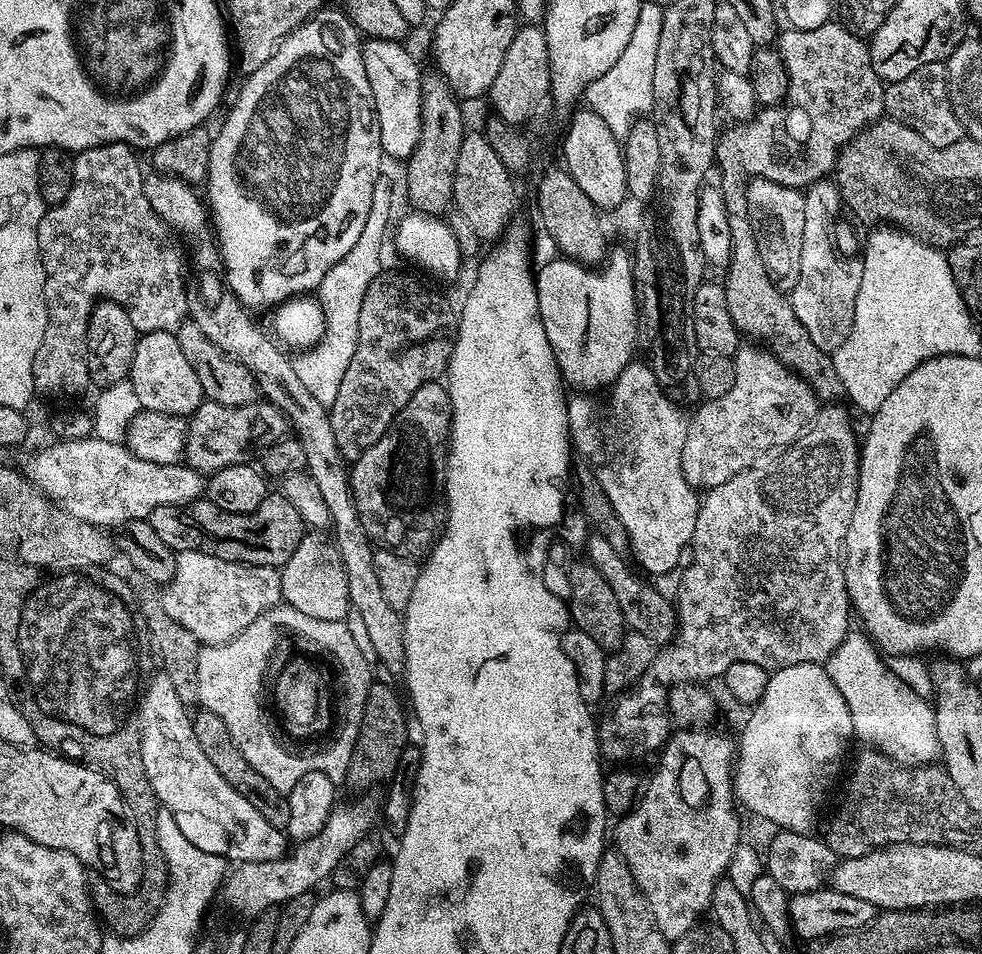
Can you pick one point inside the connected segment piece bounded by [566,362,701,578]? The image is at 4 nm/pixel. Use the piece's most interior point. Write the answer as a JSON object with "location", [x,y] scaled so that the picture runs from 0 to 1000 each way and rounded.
{"location":[646,462]}

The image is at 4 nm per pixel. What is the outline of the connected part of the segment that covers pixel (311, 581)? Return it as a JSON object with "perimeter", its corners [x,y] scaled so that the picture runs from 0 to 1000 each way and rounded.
{"perimeter":[[[324,558],[311,559],[295,588],[285,597],[286,628],[316,648],[324,648],[325,651],[351,651],[357,640],[351,594],[348,593],[341,569],[328,562],[330,561]]]}

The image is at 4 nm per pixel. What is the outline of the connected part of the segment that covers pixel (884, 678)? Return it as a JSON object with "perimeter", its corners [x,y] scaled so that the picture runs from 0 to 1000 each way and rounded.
{"perimeter":[[[865,661],[853,681],[843,688],[841,699],[849,719],[853,719],[853,727],[862,732],[873,773],[877,771],[883,781],[916,801],[949,803],[958,796],[950,739],[909,706],[901,689],[879,661]]]}

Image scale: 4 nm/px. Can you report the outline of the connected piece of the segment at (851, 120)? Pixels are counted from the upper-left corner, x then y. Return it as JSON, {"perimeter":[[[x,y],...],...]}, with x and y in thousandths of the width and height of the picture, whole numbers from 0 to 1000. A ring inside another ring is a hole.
{"perimeter":[[[844,23],[833,27],[833,31],[813,31],[812,29],[805,31],[798,31],[793,35],[792,41],[788,47],[789,53],[793,56],[795,64],[798,67],[798,72],[802,79],[802,97],[799,99],[795,108],[785,111],[778,111],[770,117],[769,122],[758,129],[746,129],[743,133],[732,139],[729,148],[729,166],[728,171],[731,173],[731,180],[733,176],[734,184],[733,189],[737,192],[737,222],[741,225],[741,247],[745,251],[745,265],[741,268],[741,290],[735,294],[737,300],[737,307],[739,308],[739,321],[743,321],[743,333],[747,333],[747,342],[759,353],[767,352],[767,357],[778,358],[774,356],[782,356],[781,364],[784,366],[786,372],[793,375],[793,377],[801,384],[805,389],[816,393],[822,398],[823,403],[831,411],[832,416],[836,420],[842,421],[847,419],[852,414],[853,416],[858,412],[859,406],[857,400],[853,396],[853,392],[849,388],[849,379],[847,378],[844,370],[838,369],[833,363],[829,363],[829,358],[825,358],[825,350],[821,350],[821,346],[817,342],[817,338],[813,338],[813,333],[809,329],[807,324],[805,313],[795,303],[791,302],[790,296],[782,290],[781,283],[778,282],[778,276],[776,275],[776,266],[772,262],[772,254],[770,253],[770,246],[766,240],[766,230],[762,227],[762,202],[760,200],[760,194],[763,192],[764,187],[777,187],[780,189],[787,189],[789,193],[795,193],[796,195],[804,195],[805,197],[813,197],[816,199],[822,199],[827,193],[833,192],[833,190],[848,183],[851,175],[851,167],[855,164],[855,156],[860,155],[868,146],[870,146],[875,138],[879,138],[881,134],[886,130],[891,130],[893,126],[897,125],[901,121],[900,116],[900,94],[902,91],[901,85],[894,82],[894,78],[890,73],[888,68],[888,57],[885,47],[881,45],[877,39],[873,38],[867,29],[860,27],[858,24],[851,25],[852,23]]]}

